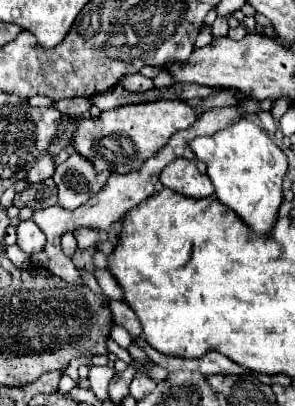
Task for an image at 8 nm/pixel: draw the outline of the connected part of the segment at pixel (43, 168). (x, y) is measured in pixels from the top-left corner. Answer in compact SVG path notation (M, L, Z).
M44 154L42 158L36 160L36 164L30 168L30 172L28 172L26 176L28 176L28 180L30 180L32 184L38 184L38 182L50 178L50 176L54 174L54 170L56 170L56 166L54 166L54 156L52 156L52 154Z

